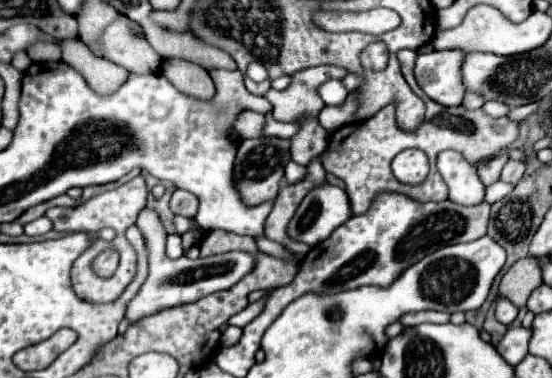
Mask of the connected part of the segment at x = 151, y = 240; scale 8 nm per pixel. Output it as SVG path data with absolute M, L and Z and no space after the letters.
M147 208L141 210L141 214L137 218L137 226L141 228L141 232L147 240L147 248L149 248L149 278L141 286L139 294L127 306L125 318L129 322L137 322L141 316L149 316L149 314L159 312L163 308L195 302L197 298L209 296L209 294L219 292L219 290L229 290L243 276L247 276L251 272L251 268L255 268L255 256L249 252L225 252L225 254L217 254L217 256L209 256L209 258L197 258L197 260L189 260L185 256L181 256L177 260L169 260L165 256L167 234L165 234L165 228L163 228L157 212L147 210Z

